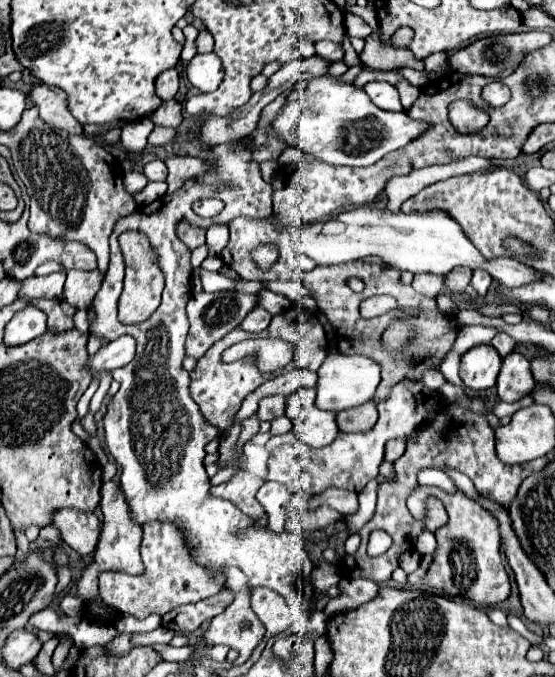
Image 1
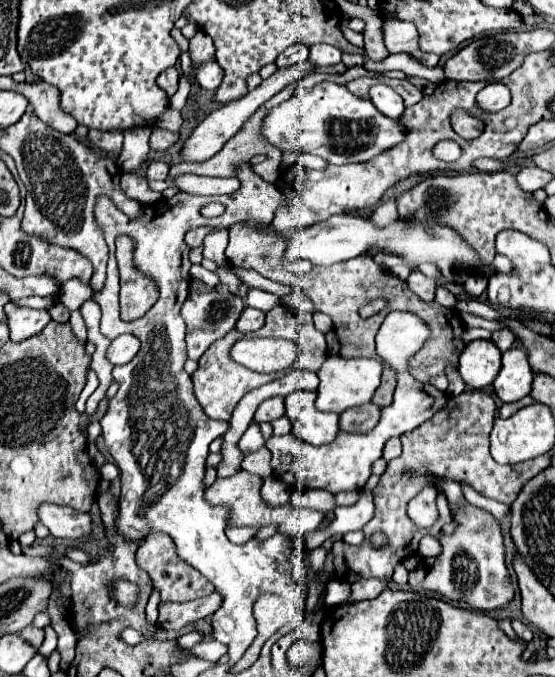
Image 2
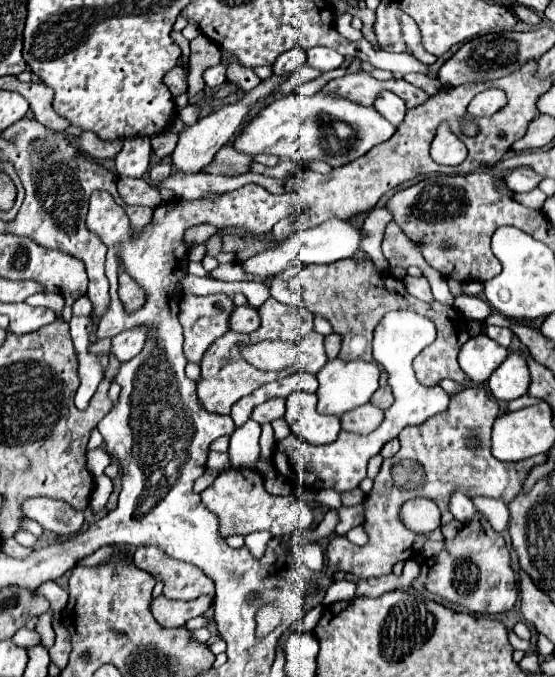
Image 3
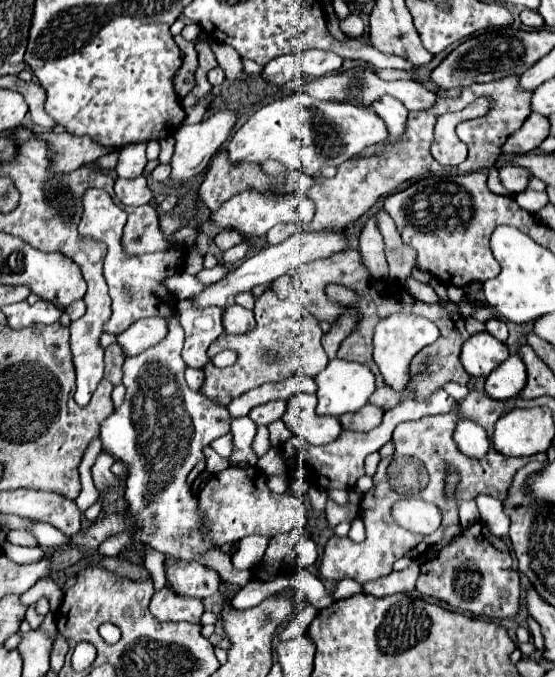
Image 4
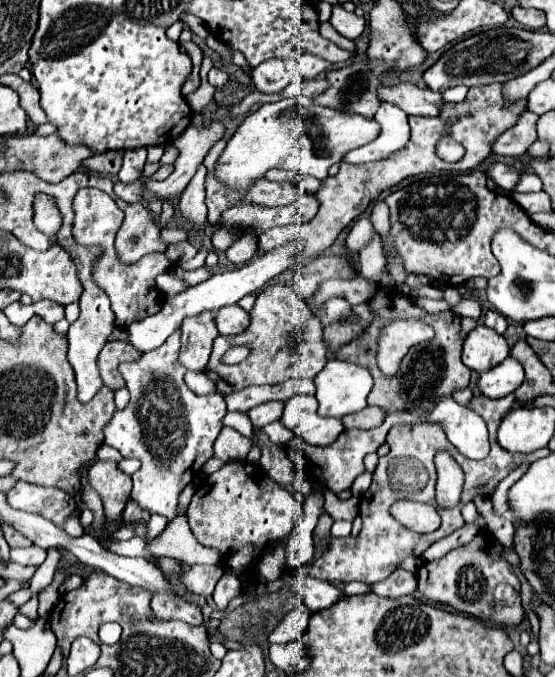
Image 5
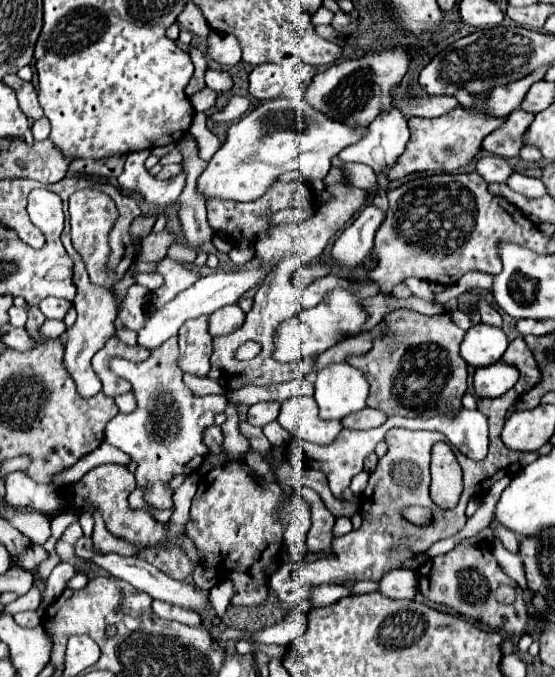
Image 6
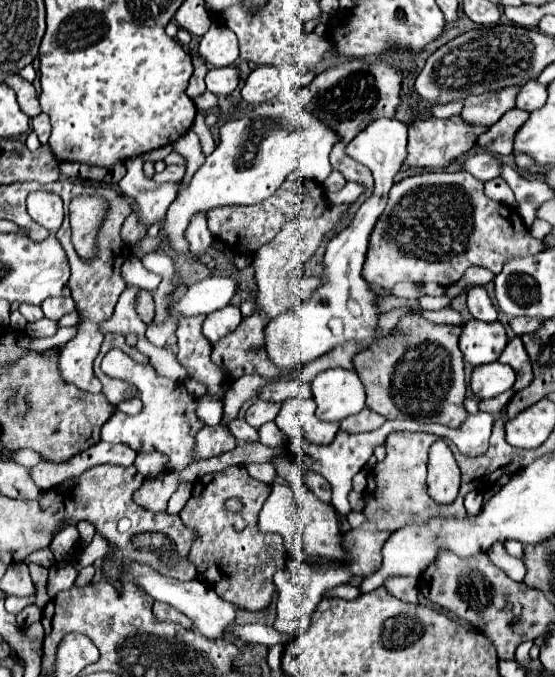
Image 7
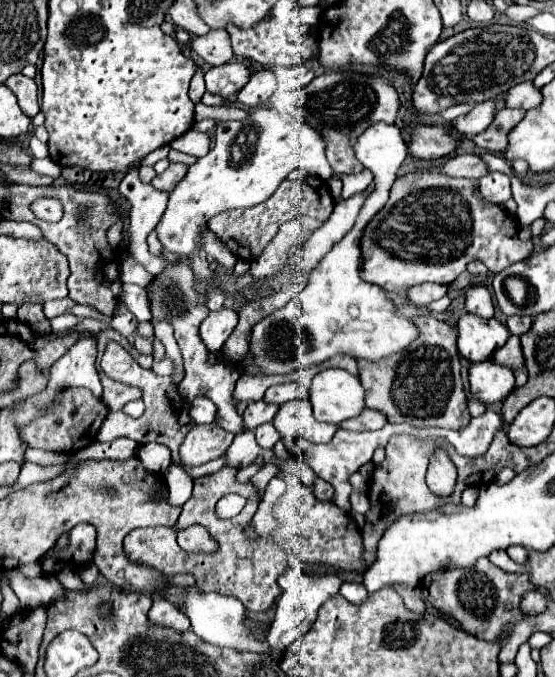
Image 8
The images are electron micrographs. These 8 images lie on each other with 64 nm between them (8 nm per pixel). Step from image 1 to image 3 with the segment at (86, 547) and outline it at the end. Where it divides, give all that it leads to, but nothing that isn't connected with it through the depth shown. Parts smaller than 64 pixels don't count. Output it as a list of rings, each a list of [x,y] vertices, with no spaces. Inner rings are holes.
[[[48,496],[26,498],[22,502],[22,514],[36,520],[44,530],[56,536],[74,536],[84,522],[84,514],[80,510],[72,508],[64,500]]]

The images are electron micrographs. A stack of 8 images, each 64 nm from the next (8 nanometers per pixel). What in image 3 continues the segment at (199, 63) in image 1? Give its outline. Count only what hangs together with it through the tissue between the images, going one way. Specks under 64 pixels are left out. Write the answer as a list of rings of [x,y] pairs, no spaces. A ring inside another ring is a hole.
[[[218,64],[218,66],[208,68],[208,70],[204,72],[204,80],[206,80],[206,84],[208,84],[210,88],[224,84],[224,80],[226,80],[226,66],[224,66],[224,64]]]

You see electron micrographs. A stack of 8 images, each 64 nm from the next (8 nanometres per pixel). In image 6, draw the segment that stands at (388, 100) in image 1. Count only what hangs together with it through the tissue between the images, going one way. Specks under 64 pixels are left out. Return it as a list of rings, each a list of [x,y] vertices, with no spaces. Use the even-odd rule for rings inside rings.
[[[392,108],[390,112],[380,112],[380,116],[376,116],[374,122],[368,126],[368,132],[356,144],[346,146],[338,156],[344,162],[360,162],[360,164],[374,168],[374,172],[378,176],[378,186],[382,190],[388,190],[390,180],[388,180],[388,172],[386,170],[390,170],[398,162],[398,158],[404,154],[408,138],[410,138],[410,134],[408,134],[408,124],[406,124],[404,114],[398,108]]]

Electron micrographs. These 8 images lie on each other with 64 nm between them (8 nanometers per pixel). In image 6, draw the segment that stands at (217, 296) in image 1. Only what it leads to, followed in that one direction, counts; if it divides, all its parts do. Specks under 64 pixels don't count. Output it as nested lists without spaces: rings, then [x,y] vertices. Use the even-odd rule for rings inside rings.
[[[208,316],[186,320],[178,332],[180,358],[178,366],[194,376],[206,378],[210,374],[212,336],[208,336]]]

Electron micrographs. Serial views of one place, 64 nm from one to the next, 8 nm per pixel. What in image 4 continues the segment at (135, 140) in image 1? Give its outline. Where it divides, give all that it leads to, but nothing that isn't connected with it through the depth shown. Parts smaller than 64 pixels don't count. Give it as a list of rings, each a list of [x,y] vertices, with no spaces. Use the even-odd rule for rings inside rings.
[[[130,144],[120,150],[116,174],[118,178],[136,178],[146,166],[146,144]]]

